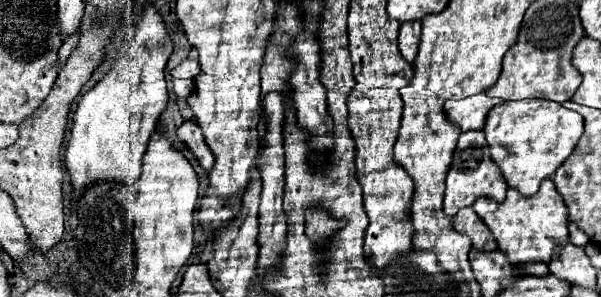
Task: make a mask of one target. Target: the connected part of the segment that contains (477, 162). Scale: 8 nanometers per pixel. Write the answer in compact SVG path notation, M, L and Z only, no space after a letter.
M468 130L462 132L458 138L458 146L454 150L454 160L448 170L446 178L446 196L444 196L444 210L448 216L456 216L462 206L474 204L478 196L488 196L494 200L502 200L506 196L508 184L500 176L500 168L494 164L488 152L488 142L482 130Z

